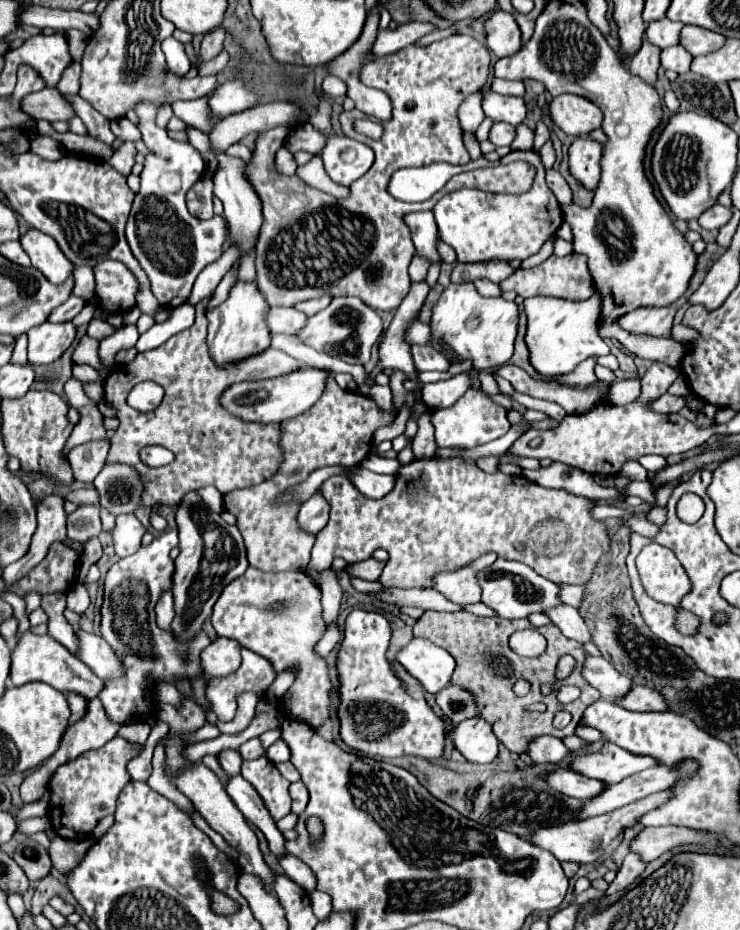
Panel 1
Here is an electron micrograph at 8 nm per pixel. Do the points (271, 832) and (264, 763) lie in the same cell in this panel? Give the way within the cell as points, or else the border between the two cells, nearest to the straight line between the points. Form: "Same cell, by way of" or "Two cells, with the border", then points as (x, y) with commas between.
Two cells, with the border (240, 774), (255, 788), (259, 797), (263, 799), (267, 811), (276, 822)

